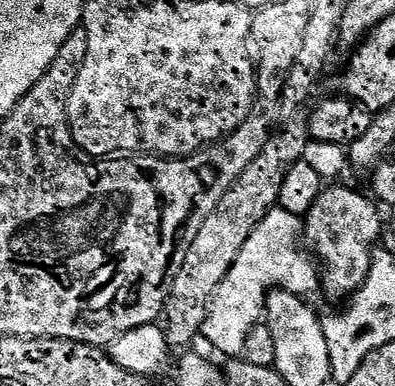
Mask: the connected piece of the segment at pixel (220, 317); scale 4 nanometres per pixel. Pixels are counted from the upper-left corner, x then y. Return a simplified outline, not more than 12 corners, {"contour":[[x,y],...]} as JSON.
{"contour":[[281,205],[252,229],[202,326],[241,356],[281,289],[310,299],[320,271]]}

